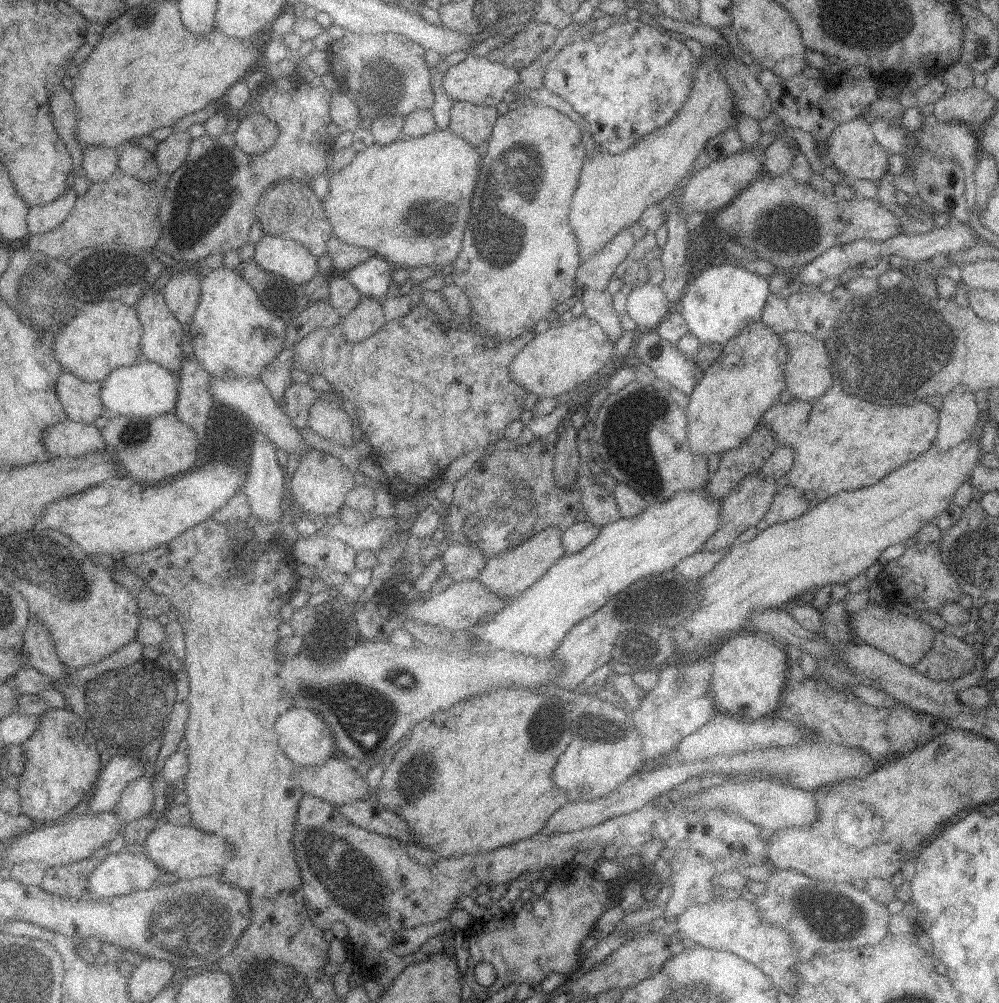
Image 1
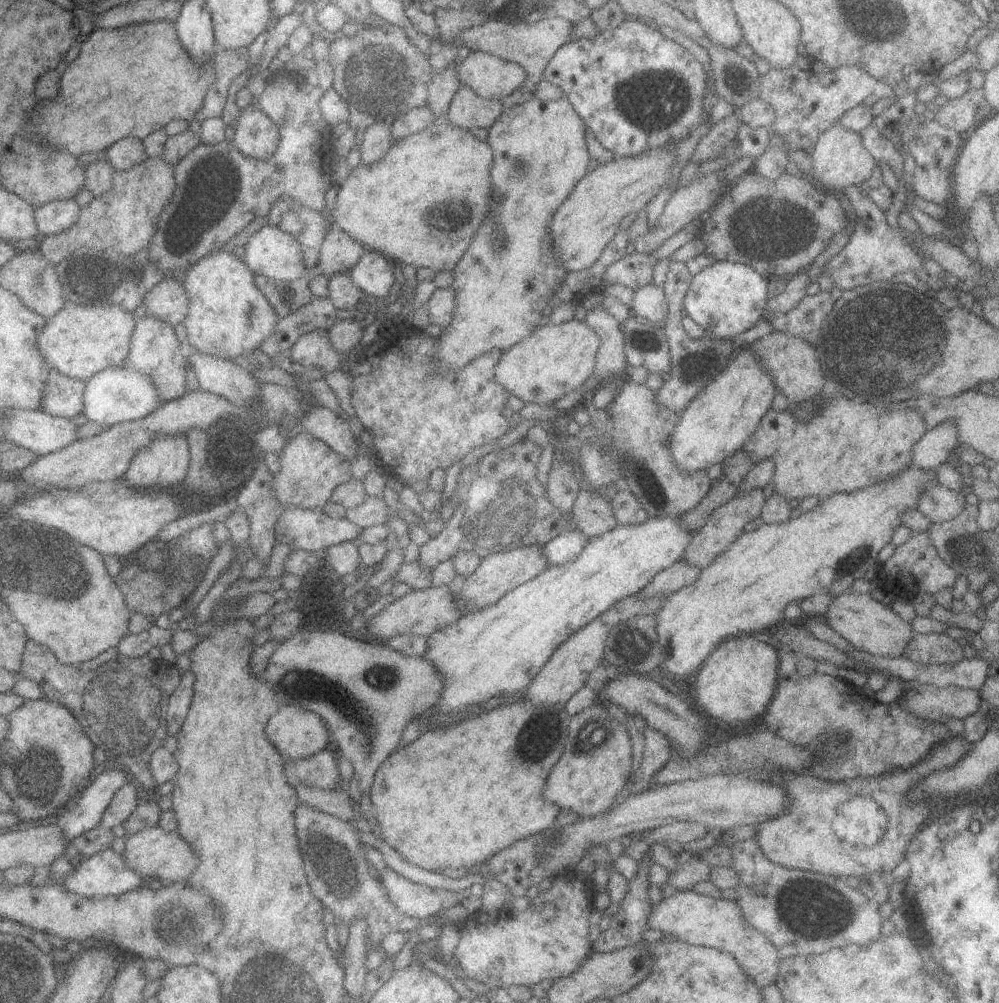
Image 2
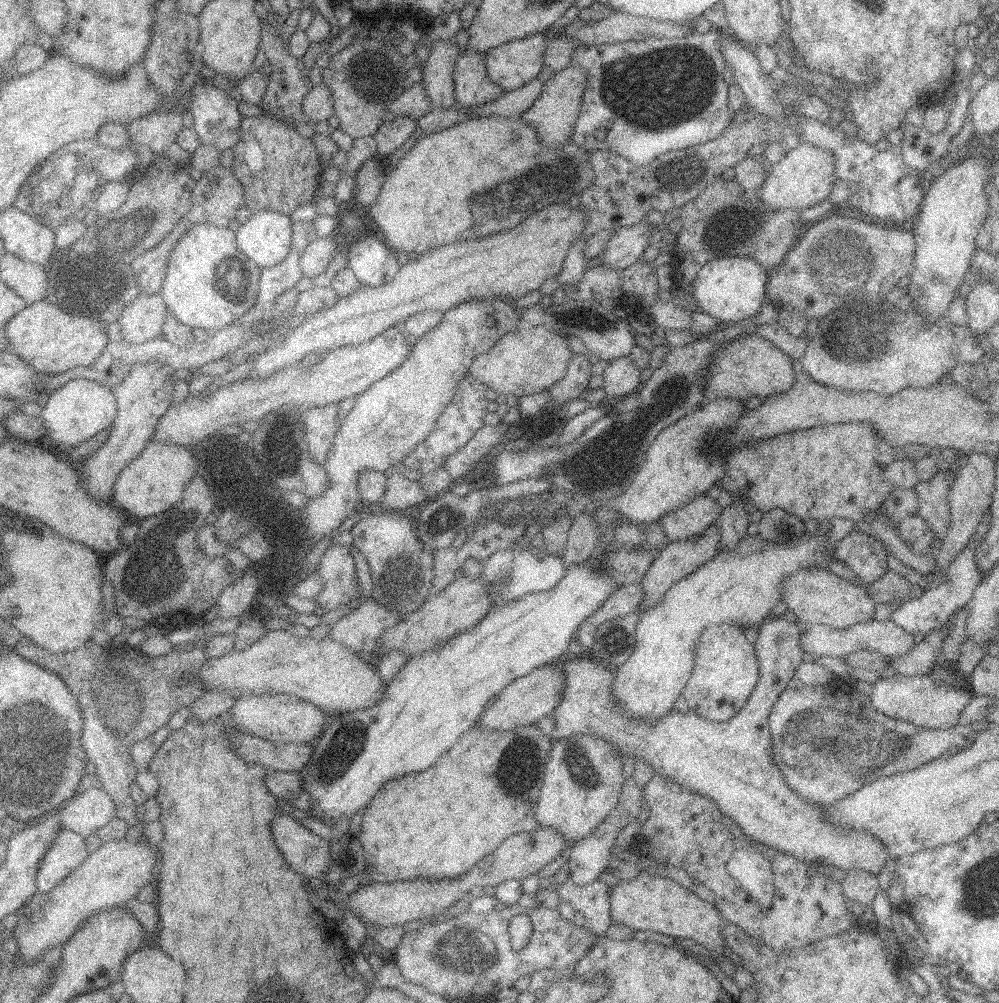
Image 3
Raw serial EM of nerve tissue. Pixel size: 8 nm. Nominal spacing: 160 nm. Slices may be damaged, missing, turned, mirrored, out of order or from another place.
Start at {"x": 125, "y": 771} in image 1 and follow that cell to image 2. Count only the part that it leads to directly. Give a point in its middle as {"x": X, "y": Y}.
{"x": 88, "y": 814}

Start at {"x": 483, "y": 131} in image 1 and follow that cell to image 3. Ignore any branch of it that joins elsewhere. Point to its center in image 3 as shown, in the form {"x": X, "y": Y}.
{"x": 473, "y": 88}

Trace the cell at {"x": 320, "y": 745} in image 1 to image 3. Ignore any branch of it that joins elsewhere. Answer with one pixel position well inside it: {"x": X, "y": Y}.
{"x": 282, "y": 719}

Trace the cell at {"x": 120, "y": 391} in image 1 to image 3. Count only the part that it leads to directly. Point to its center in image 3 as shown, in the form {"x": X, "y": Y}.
{"x": 74, "y": 413}

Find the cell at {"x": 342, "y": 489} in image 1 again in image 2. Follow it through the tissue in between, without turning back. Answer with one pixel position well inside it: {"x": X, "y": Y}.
{"x": 311, "y": 472}

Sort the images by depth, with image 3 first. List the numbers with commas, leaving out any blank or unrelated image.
3, 2, 1

